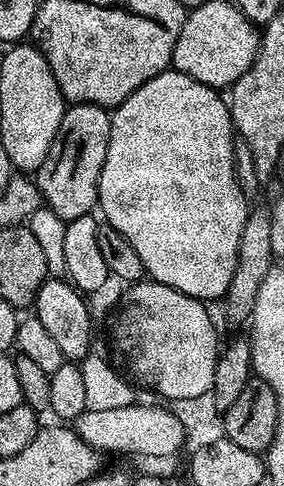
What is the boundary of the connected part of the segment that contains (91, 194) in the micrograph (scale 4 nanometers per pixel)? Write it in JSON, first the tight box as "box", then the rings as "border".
{"box":[34,104,112,223],"border":[[[69,104],[62,115],[62,123],[58,123],[58,135],[54,135],[46,159],[35,170],[34,180],[44,197],[44,205],[65,223],[89,216],[97,208],[111,126],[112,119],[105,106]]]}

